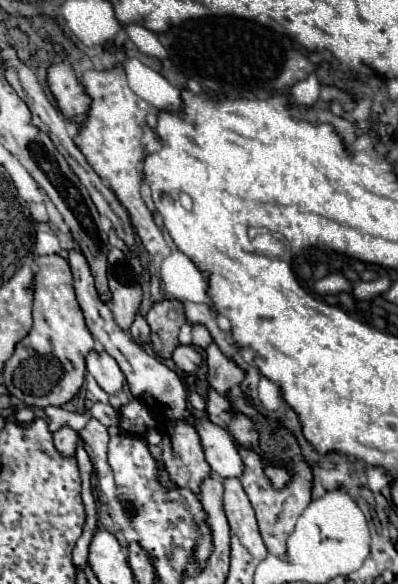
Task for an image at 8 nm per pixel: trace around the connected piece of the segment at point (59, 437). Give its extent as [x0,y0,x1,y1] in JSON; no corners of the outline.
[53,432,77,456]

